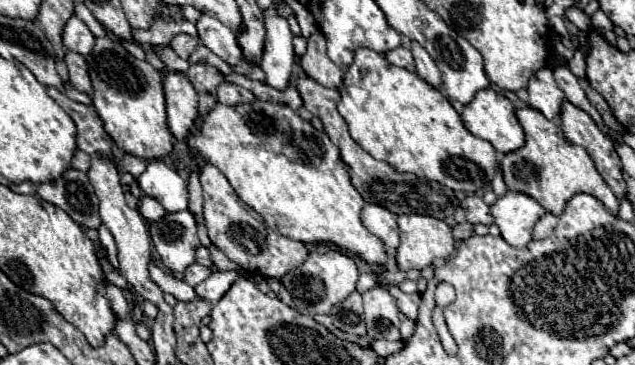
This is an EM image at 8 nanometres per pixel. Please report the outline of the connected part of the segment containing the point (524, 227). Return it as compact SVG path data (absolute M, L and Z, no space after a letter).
M507 191L507 195L499 197L495 205L491 205L491 213L501 229L501 237L511 247L519 249L531 241L533 227L545 209L529 195Z

